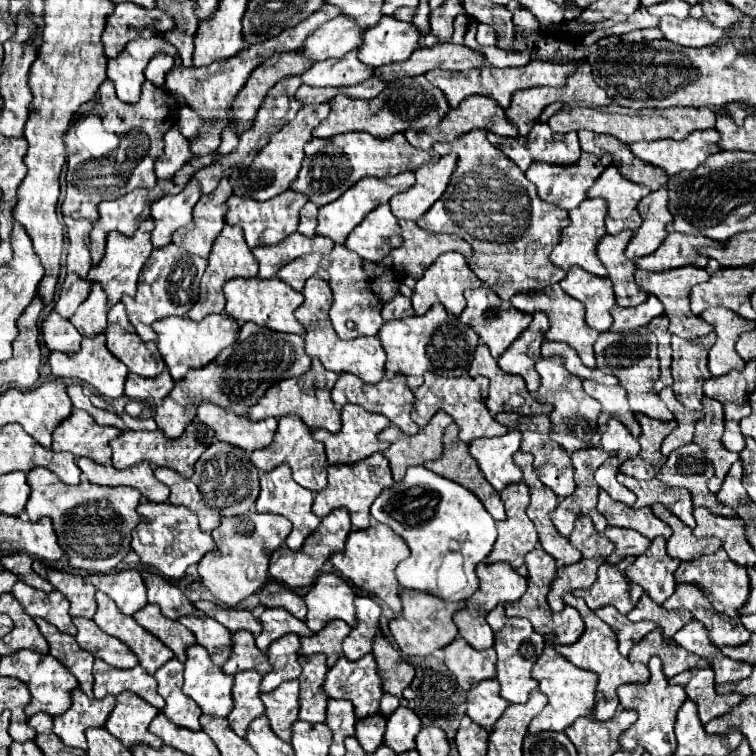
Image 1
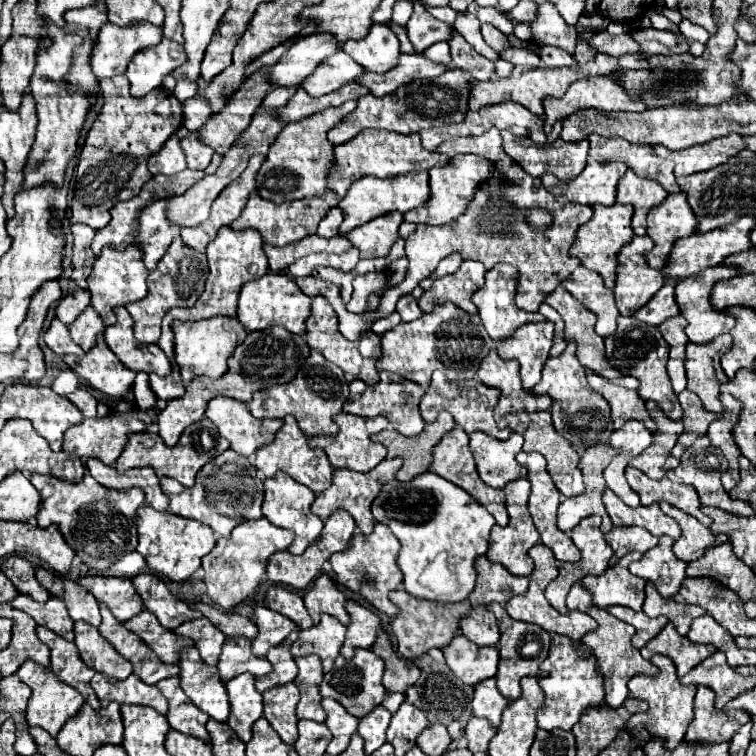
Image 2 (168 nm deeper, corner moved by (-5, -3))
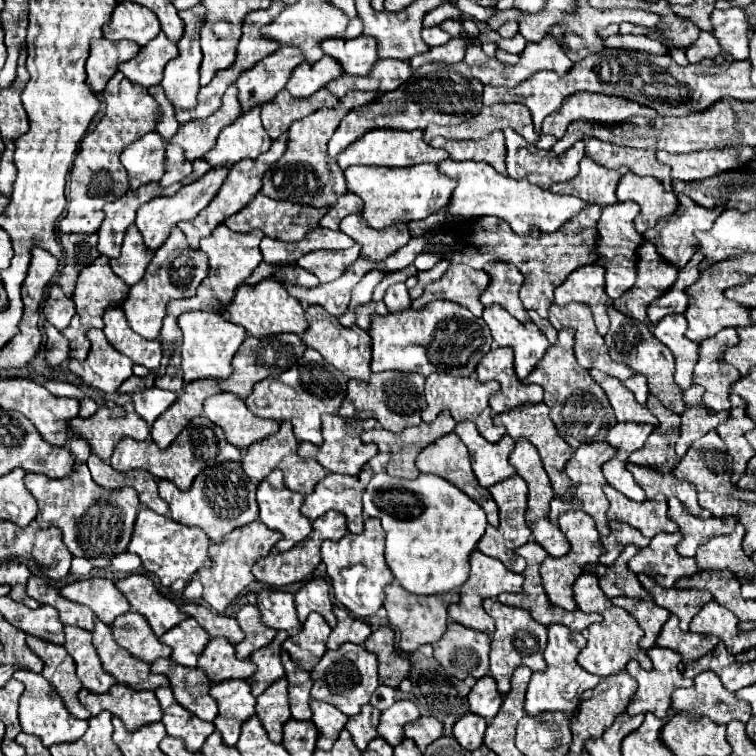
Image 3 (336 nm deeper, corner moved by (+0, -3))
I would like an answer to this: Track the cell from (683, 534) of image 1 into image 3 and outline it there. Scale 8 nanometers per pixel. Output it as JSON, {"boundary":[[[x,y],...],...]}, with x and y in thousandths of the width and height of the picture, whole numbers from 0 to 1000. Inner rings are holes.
{"boundary":[[[885,659],[885,685],[896,690],[903,712],[896,722],[896,733],[901,735],[919,735],[922,725],[933,720],[933,714],[940,714],[946,709],[959,709],[970,704],[972,685],[935,685],[927,688],[917,680],[911,680],[896,659]]]}

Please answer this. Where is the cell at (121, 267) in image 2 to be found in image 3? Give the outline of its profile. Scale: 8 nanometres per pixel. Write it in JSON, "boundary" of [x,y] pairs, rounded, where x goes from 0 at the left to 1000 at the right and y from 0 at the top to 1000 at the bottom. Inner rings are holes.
{"boundary":[[[131,339],[118,354],[110,354],[97,389],[110,434],[136,434],[136,413],[160,405],[165,392],[171,392],[171,378],[144,354],[144,341]]]}

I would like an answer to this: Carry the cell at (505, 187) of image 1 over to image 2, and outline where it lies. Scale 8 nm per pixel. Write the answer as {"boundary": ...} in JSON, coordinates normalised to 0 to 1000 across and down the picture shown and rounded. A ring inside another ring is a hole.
{"boundary":[[[651,169],[651,172],[640,175],[638,180],[590,185],[577,196],[577,201],[585,201],[585,204],[593,204],[593,206],[601,206],[601,204],[646,206],[672,238],[680,238],[680,243],[664,243],[661,246],[659,265],[664,267],[661,270],[664,275],[632,275],[632,259],[630,259],[627,270],[622,270],[616,283],[608,286],[606,291],[595,294],[595,296],[582,296],[582,299],[553,296],[550,307],[542,310],[542,315],[537,320],[537,341],[542,347],[537,368],[529,376],[519,378],[516,384],[511,384],[505,389],[503,407],[495,415],[463,415],[458,410],[452,394],[450,394],[447,378],[442,378],[439,373],[431,373],[431,370],[415,368],[415,365],[392,368],[389,373],[397,378],[397,384],[405,392],[410,392],[410,394],[429,392],[439,402],[439,407],[444,410],[447,423],[450,423],[450,439],[463,450],[471,450],[479,439],[489,437],[487,423],[508,421],[508,418],[519,415],[526,394],[532,389],[542,389],[553,378],[556,370],[569,365],[569,360],[579,352],[579,347],[585,341],[590,341],[601,333],[606,333],[611,339],[611,344],[632,344],[643,354],[651,354],[659,347],[672,347],[672,349],[685,352],[688,354],[688,384],[685,384],[685,392],[683,392],[683,402],[685,402],[685,407],[693,407],[698,413],[712,413],[712,405],[720,399],[720,394],[728,386],[733,386],[733,381],[749,365],[754,365],[754,360],[759,354],[767,352],[767,344],[754,341],[751,333],[754,333],[757,320],[762,317],[762,304],[783,288],[786,275],[770,272],[770,270],[757,270],[746,259],[733,259],[717,246],[717,238],[712,241],[712,235],[704,235],[696,228],[690,228],[690,222],[685,222],[685,217],[680,217],[680,212],[667,201],[661,172]],[[667,272],[680,272],[680,275],[667,275]],[[690,272],[728,275],[728,280],[733,280],[733,302],[725,302],[722,307],[701,307],[701,302],[696,302],[696,294],[690,291],[690,280],[685,280],[685,275],[690,275]]]}

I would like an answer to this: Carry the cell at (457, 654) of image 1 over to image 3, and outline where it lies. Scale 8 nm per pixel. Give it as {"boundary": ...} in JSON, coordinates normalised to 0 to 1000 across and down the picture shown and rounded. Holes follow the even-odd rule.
{"boundary":[[[597,823],[589,841],[573,852],[575,873],[602,897],[636,897],[647,892],[647,841]]]}

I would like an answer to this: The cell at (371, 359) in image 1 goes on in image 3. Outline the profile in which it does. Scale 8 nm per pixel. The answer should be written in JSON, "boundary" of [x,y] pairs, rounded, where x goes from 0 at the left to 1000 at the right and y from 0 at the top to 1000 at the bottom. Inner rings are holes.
{"boundary":[[[414,402],[403,410],[403,418],[409,423],[409,434],[398,442],[398,450],[417,460],[433,479],[438,479],[443,487],[448,487],[459,500],[472,500],[472,503],[480,503],[485,505],[488,503],[488,495],[491,495],[491,487],[488,487],[488,479],[491,479],[491,447],[483,437],[467,431],[467,434],[454,434],[451,429],[443,429],[440,426],[440,418],[435,418],[430,413],[430,407]]]}

